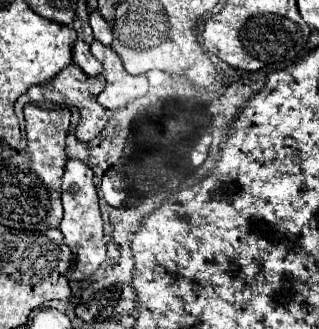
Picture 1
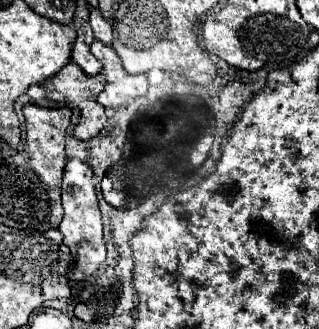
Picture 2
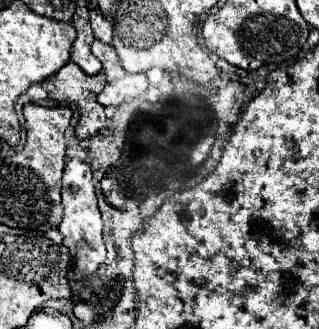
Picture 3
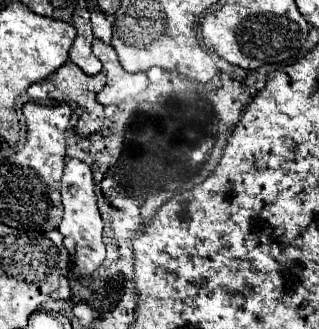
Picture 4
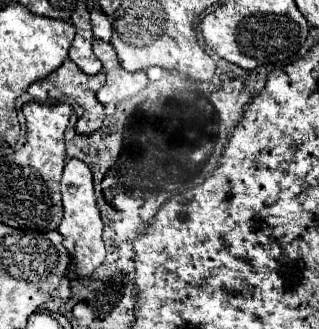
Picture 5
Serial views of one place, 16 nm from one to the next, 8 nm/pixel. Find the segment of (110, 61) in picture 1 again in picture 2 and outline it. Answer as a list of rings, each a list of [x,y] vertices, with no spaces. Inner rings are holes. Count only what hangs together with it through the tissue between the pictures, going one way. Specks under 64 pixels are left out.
[[[94,40],[92,54],[102,62],[102,66],[104,66],[102,74],[106,76],[106,86],[98,94],[98,102],[102,106],[118,108],[118,106],[134,100],[136,96],[146,94],[148,78],[144,74],[136,74],[136,76],[128,74],[122,68],[120,58],[112,46],[106,46],[106,44],[100,44],[98,40]]]

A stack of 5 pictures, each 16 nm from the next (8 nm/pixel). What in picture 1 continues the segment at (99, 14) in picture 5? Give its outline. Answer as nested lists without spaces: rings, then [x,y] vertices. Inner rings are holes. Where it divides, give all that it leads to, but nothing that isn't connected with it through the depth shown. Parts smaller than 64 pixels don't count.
[[[94,10],[94,12],[90,14],[90,26],[92,26],[94,38],[96,38],[98,42],[102,42],[104,46],[110,46],[110,44],[112,44],[112,26],[110,26],[110,22],[106,22],[106,20],[100,16],[98,10]]]

